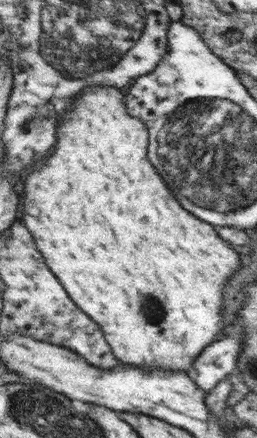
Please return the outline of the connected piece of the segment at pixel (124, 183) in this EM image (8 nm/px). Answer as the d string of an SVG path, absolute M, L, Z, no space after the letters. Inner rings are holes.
M94 85L82 89L77 100L65 112L65 117L57 129L57 141L52 152L46 156L42 164L46 166L34 166L34 170L24 180L22 192L22 219L20 222L32 232L36 250L42 254L45 263L52 274L61 282L68 296L74 304L96 322L102 330L103 338L108 342L112 354L120 364L134 365L138 369L164 369L165 371L182 371L194 378L193 363L196 358L206 350L208 344L216 342L222 337L222 316L220 316L220 304L222 304L222 288L224 282L240 268L240 256L230 247L230 244L221 239L214 226L202 219L194 218L191 212L178 204L179 200L172 196L172 192L166 188L150 160L146 158L149 145L149 132L144 122L133 117L124 103L124 95L118 87L106 85ZM124 286L136 286L134 292L128 292L122 302Z

